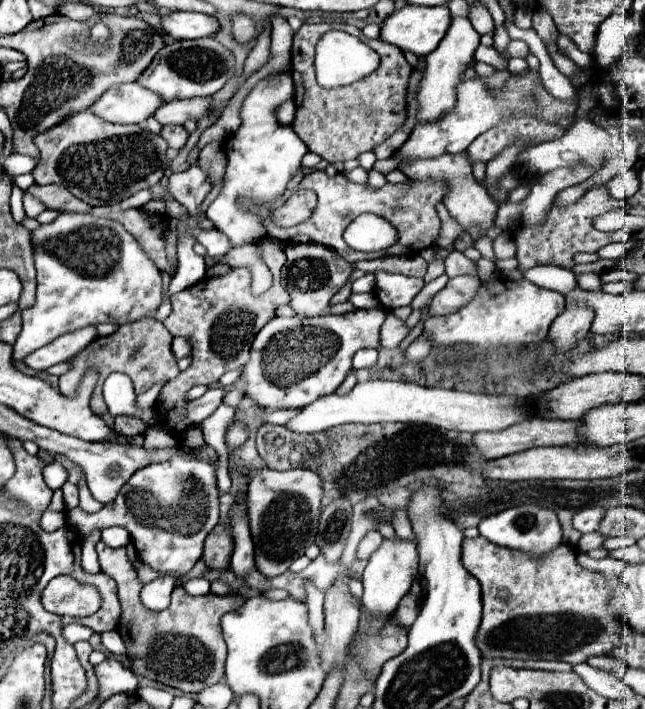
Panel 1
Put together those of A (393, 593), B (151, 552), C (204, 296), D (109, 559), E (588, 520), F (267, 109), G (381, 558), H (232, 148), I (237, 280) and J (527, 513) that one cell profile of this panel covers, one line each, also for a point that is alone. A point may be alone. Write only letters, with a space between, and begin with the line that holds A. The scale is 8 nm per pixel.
A G
B
C I
D
E
F H
J

